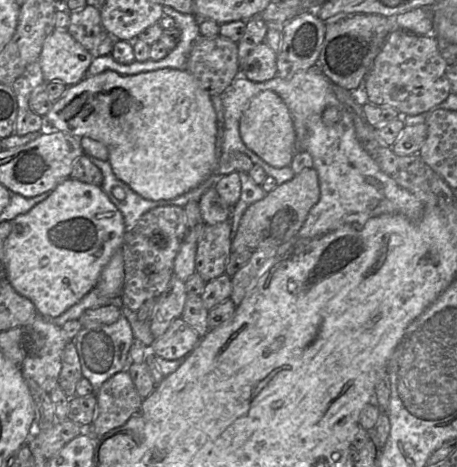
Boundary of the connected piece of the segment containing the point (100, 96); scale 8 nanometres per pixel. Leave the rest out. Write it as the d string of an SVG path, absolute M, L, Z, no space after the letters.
M163 68L154 71L141 72L135 75L122 75L112 70L104 71L91 77L84 77L75 85L69 86L64 95L54 102L51 110L43 117L50 125L59 131L68 133L78 138L90 137L104 144L109 152L112 170L116 177L127 184L134 192L147 200L174 199L200 185L215 173L218 167L217 157L217 121L216 113L210 94L204 90L199 82L186 70Z

